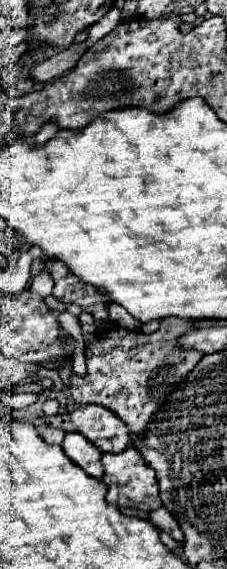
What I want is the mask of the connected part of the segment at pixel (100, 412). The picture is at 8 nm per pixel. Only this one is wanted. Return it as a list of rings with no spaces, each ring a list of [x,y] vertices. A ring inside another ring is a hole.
[[[87,404],[67,414],[55,414],[45,418],[49,424],[63,428],[65,432],[81,432],[101,452],[123,452],[131,444],[131,434],[125,422],[101,404]]]

